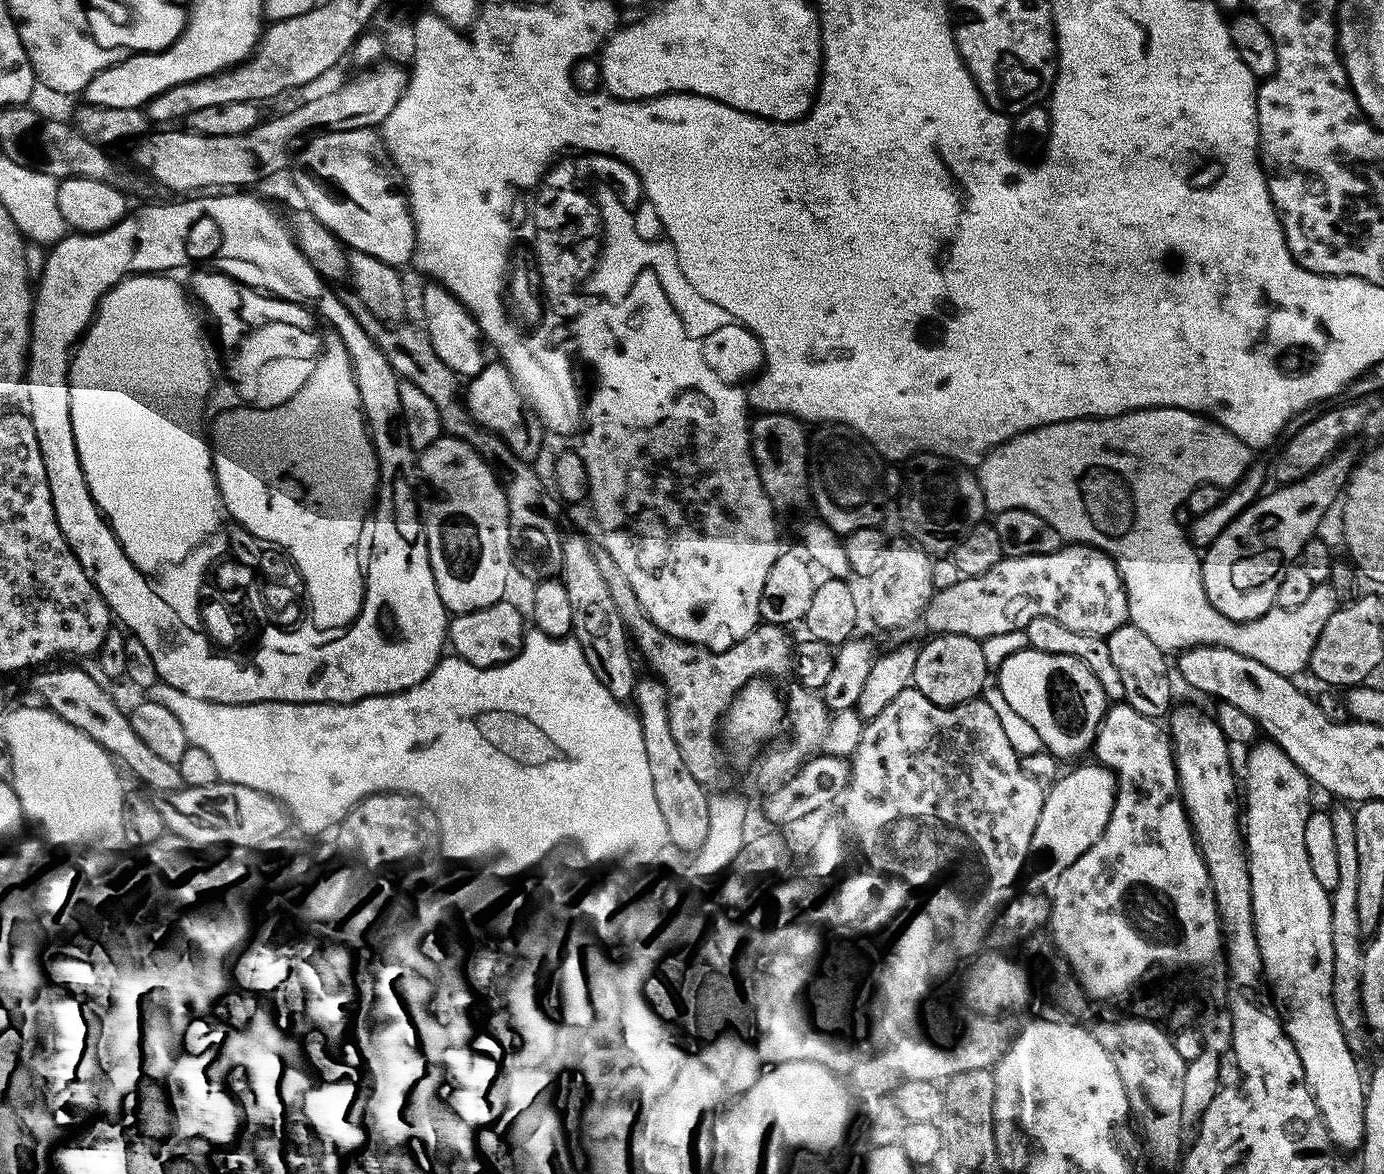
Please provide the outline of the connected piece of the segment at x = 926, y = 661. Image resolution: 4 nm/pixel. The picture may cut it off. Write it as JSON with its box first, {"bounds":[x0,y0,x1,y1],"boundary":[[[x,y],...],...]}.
{"bounds":[912,634,990,708],"boundary":[[[936,634],[931,639],[929,644],[919,645],[916,660],[912,663],[912,684],[915,688],[922,690],[930,702],[947,708],[977,699],[990,680],[990,667],[983,657],[981,641],[962,634]]]}

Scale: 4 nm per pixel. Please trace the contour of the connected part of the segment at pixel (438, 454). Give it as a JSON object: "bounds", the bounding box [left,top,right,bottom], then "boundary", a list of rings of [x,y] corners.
{"bounds":[418,434,514,614],"boundary":[[[444,434],[419,453],[418,476],[428,483],[429,490],[436,495],[433,500],[422,504],[422,519],[430,554],[430,570],[434,572],[434,582],[438,586],[444,607],[449,613],[459,614],[494,606],[499,600],[505,599],[508,575],[513,575],[514,572],[508,507],[504,489],[490,466],[466,441]]]}

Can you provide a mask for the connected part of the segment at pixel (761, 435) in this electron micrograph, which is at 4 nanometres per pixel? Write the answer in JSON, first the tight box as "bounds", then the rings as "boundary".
{"bounds":[751,412,810,508],"boundary":[[[762,412],[751,421],[752,460],[760,475],[766,494],[773,505],[796,508],[810,496],[810,469],[808,466],[809,433],[796,417],[785,412]]]}

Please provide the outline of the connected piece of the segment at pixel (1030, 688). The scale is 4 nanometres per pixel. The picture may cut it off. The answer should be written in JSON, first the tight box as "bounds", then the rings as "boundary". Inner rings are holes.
{"bounds":[994,647,1110,756],"boundary":[[[1029,647],[1020,649],[1000,664],[994,676],[994,684],[999,688],[1002,698],[1010,702],[1010,707],[1025,722],[1030,722],[1030,726],[1034,726],[1041,745],[1045,749],[1049,748],[1056,756],[1080,756],[1087,748],[1089,751],[1096,743],[1096,731],[1110,707],[1108,696],[1102,690],[1102,682],[1094,678],[1090,666],[1086,666],[1086,662],[1082,662],[1077,656],[1046,654]]]}

